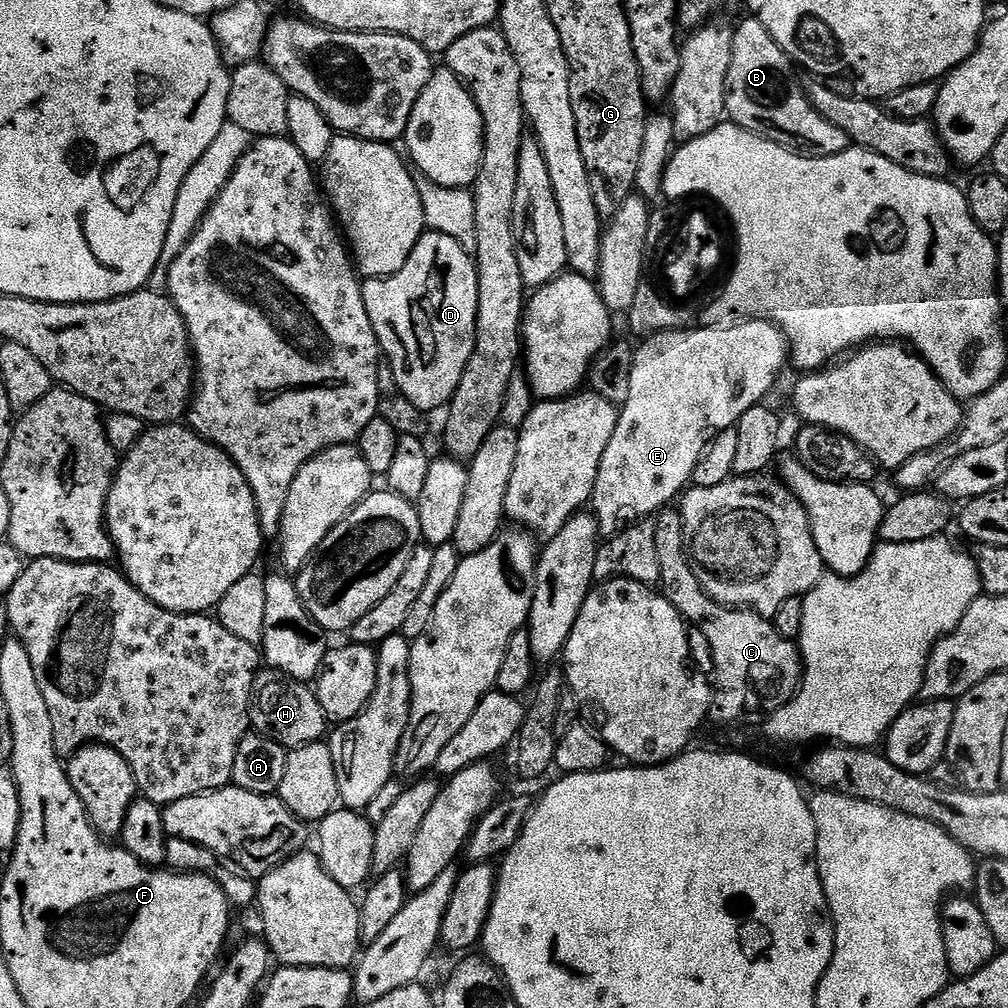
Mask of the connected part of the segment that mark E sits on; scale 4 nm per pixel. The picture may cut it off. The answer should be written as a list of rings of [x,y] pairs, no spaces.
[[[745,319],[743,322],[736,322],[731,326],[721,326],[719,328],[689,326],[679,331],[663,331],[659,334],[649,335],[643,343],[645,344],[637,352],[635,350],[632,356],[630,394],[619,409],[616,425],[614,426],[614,438],[610,438],[610,446],[606,446],[606,454],[602,454],[602,466],[598,470],[598,478],[592,491],[590,508],[595,515],[599,535],[604,538],[617,536],[623,528],[635,524],[637,520],[651,517],[653,514],[667,509],[671,505],[668,503],[672,499],[675,501],[689,487],[694,466],[698,466],[698,458],[703,454],[707,444],[722,430],[735,428],[737,422],[742,418],[742,414],[746,414],[746,410],[750,410],[754,405],[765,399],[764,395],[775,386],[776,379],[779,378],[780,371],[784,368],[784,360],[786,364],[788,356],[787,341],[784,339],[779,327],[769,323],[768,320]]]

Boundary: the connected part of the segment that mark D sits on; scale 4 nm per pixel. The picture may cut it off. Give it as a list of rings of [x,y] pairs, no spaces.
[[[428,230],[418,238],[410,258],[406,258],[406,266],[402,266],[398,274],[365,279],[360,293],[366,314],[370,314],[370,326],[374,326],[383,359],[396,379],[399,395],[423,413],[451,404],[452,395],[458,390],[458,382],[462,382],[462,374],[470,362],[470,354],[474,354],[478,318],[475,259],[454,237]]]

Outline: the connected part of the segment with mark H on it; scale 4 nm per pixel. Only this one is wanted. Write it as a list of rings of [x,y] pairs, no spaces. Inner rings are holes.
[[[275,670],[256,673],[252,687],[250,724],[259,735],[270,738],[289,750],[321,743],[330,728],[330,721],[325,716],[315,691],[305,681],[295,680]]]

